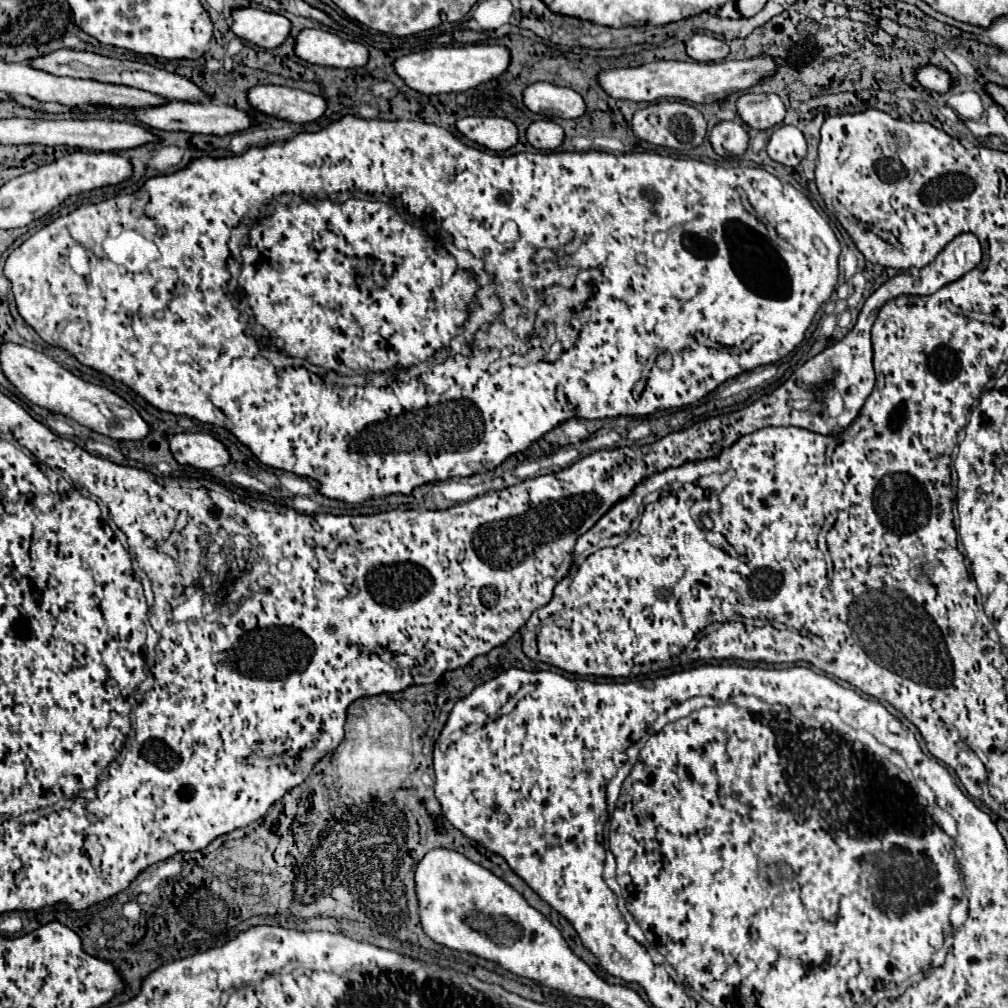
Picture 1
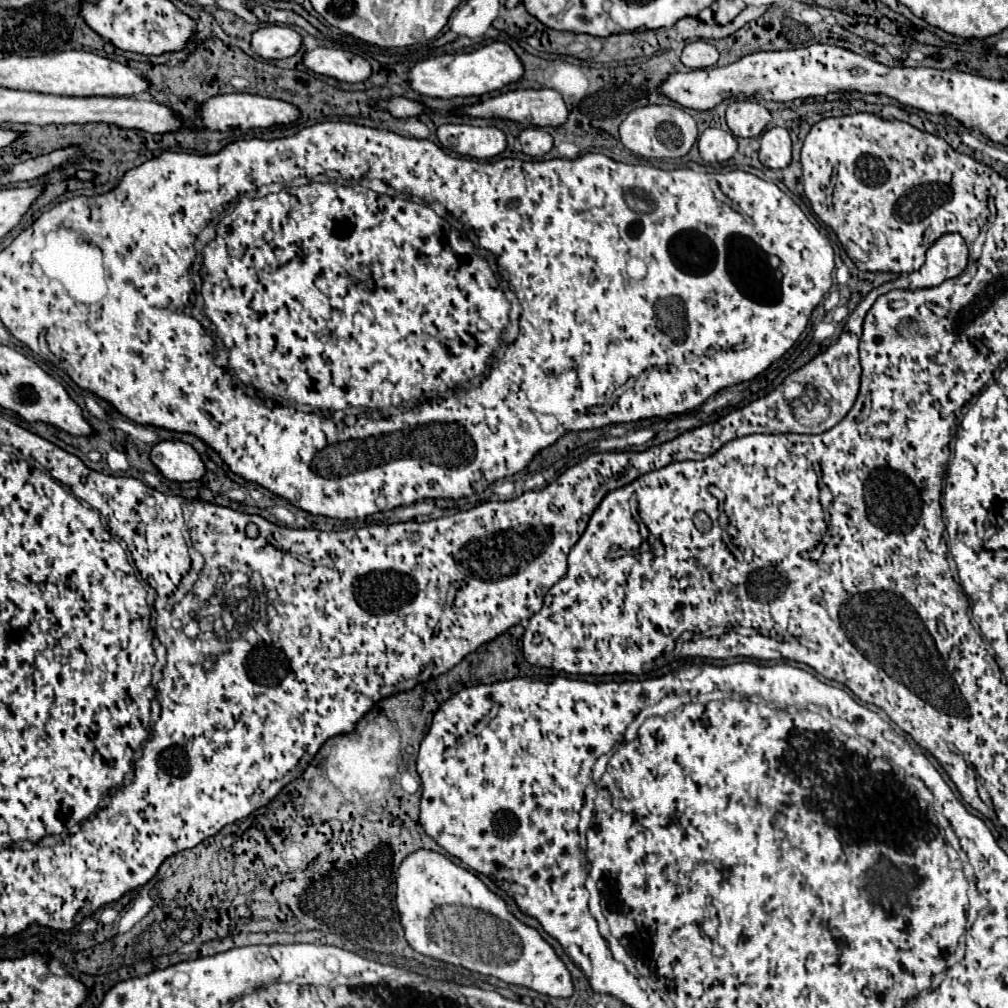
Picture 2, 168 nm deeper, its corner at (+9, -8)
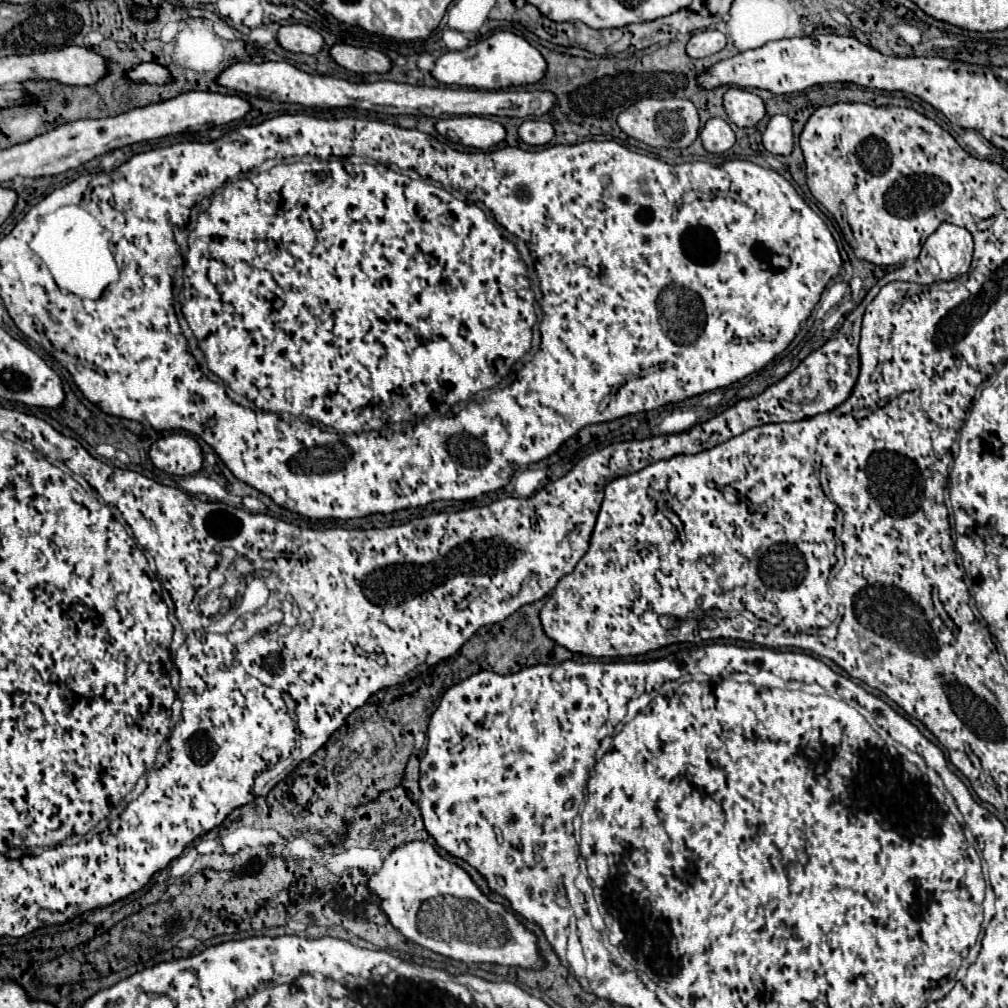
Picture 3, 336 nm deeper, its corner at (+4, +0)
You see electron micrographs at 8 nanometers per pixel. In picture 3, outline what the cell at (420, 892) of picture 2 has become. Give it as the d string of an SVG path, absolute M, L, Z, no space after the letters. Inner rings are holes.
M410 841L402 847L396 847L382 867L372 875L368 887L382 899L382 909L388 915L390 923L410 941L446 955L462 963L498 963L508 967L522 969L544 969L546 961L540 957L538 937L524 927L524 923L508 913L502 903L490 901L488 895L474 883L474 879L456 863L444 859L434 845L426 841Z

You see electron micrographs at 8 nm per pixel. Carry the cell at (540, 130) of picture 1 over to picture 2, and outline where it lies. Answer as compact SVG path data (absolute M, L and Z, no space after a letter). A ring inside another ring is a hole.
M525 129L519 133L523 153L531 157L543 157L553 147L553 137L543 129Z

